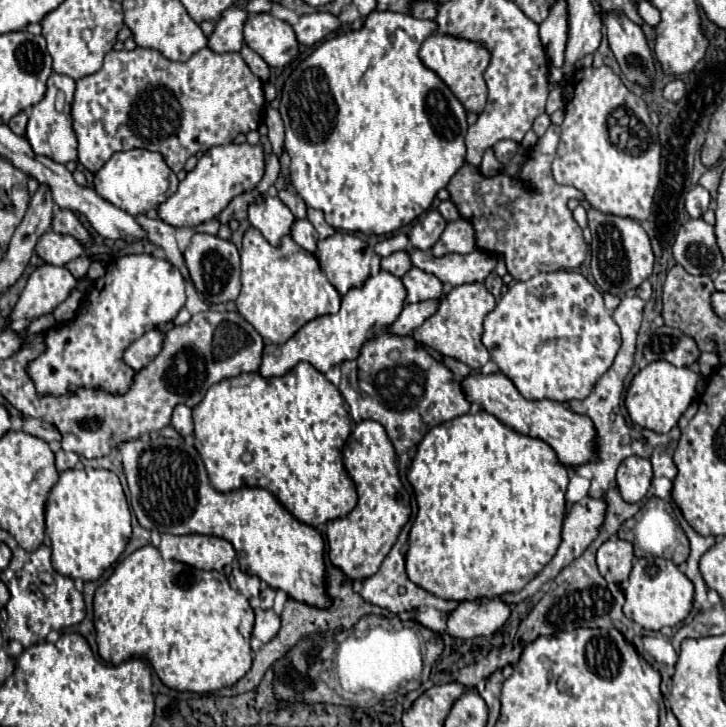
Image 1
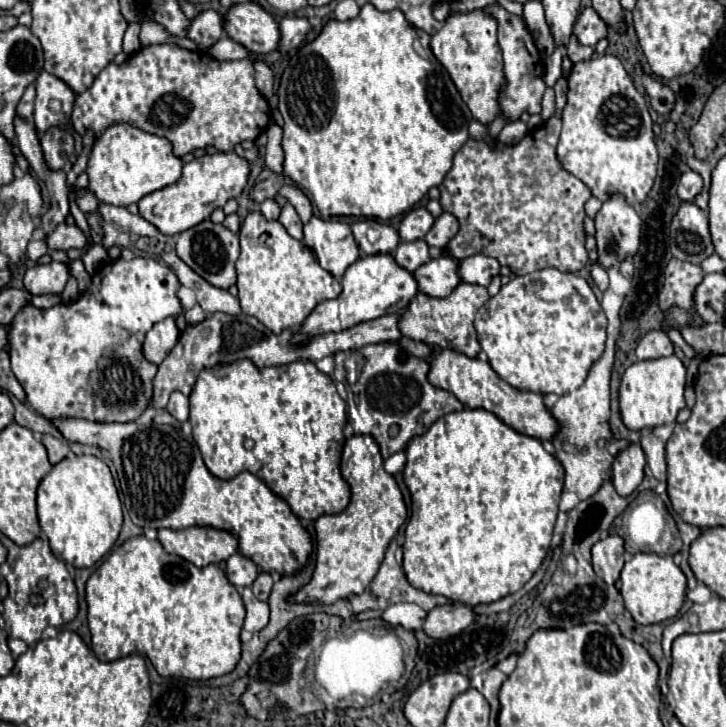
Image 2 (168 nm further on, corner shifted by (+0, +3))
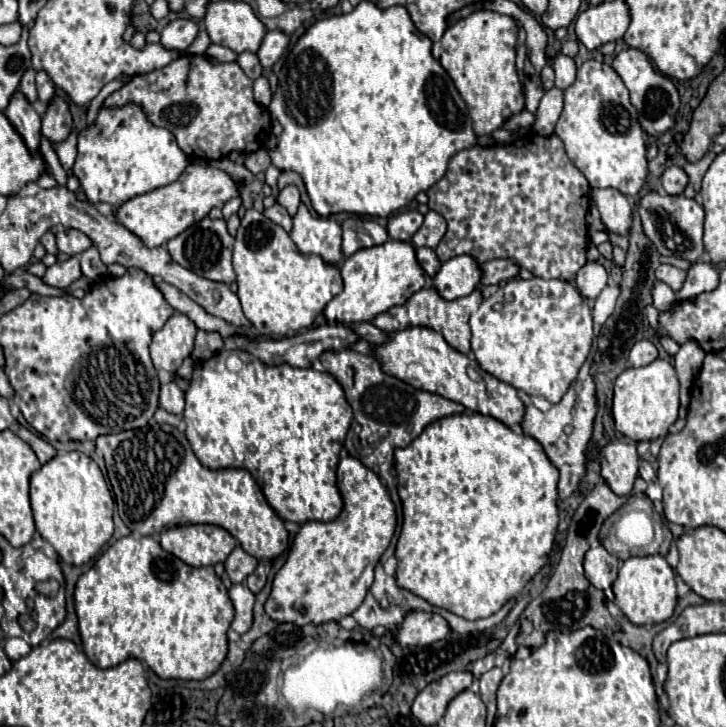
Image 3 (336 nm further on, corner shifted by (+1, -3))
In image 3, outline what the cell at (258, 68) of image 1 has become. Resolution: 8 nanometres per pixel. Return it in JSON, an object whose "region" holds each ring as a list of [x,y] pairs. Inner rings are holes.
{"region":[[[214,42],[208,46],[206,56],[210,58],[210,62],[216,62],[216,64],[220,64],[220,62],[234,62],[238,58],[238,54],[234,50],[228,50],[226,46],[216,46]]]}

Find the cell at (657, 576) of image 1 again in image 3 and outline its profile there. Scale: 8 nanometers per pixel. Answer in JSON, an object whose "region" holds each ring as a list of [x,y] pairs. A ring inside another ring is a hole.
{"region":[[[642,556],[642,558],[628,558],[614,582],[614,600],[624,616],[638,626],[644,624],[658,624],[668,620],[674,614],[678,604],[676,594],[676,576],[664,556]]]}

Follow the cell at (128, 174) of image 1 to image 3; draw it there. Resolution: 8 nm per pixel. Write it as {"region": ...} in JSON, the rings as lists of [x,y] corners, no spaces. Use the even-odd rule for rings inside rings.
{"region":[[[128,104],[116,110],[102,108],[92,126],[78,136],[78,156],[72,166],[88,202],[122,206],[134,196],[152,192],[180,178],[190,158],[178,148],[174,136],[146,120],[140,106]]]}

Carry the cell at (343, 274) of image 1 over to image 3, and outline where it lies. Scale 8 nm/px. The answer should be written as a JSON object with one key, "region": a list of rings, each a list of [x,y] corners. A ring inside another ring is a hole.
{"region":[[[304,204],[294,216],[294,228],[290,236],[300,252],[316,254],[328,264],[338,266],[344,258],[340,224],[330,218],[314,218]]]}

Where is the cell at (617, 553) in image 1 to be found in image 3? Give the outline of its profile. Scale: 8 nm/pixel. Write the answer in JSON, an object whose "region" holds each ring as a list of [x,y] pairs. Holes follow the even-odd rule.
{"region":[[[596,546],[590,548],[586,552],[584,558],[584,570],[586,570],[586,578],[602,592],[606,592],[606,598],[612,600],[612,584],[618,576],[618,558],[614,554],[610,554],[604,546]]]}

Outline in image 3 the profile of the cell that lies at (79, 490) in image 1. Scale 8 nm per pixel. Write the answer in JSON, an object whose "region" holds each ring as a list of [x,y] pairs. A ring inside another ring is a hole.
{"region":[[[82,452],[54,456],[30,478],[30,500],[38,534],[72,566],[90,562],[114,534],[114,500],[98,464]]]}

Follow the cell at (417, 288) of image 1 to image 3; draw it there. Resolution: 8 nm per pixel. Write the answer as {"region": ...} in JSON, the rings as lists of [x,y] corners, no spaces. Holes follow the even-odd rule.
{"region":[[[470,256],[450,258],[432,276],[432,286],[444,300],[456,300],[468,296],[472,290],[480,286],[478,264]]]}

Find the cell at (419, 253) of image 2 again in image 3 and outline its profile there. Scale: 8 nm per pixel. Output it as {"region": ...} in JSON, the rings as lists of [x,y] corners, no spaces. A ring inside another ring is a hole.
{"region":[[[416,248],[416,258],[418,258],[418,264],[422,266],[422,270],[424,270],[426,276],[434,276],[436,270],[440,268],[440,262],[438,262],[434,250],[428,250],[428,248]]]}

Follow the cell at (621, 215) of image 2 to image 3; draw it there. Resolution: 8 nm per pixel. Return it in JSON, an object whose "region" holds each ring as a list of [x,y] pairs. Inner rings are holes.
{"region":[[[592,190],[590,192],[592,204],[596,204],[602,224],[606,232],[614,232],[618,236],[628,236],[632,230],[632,208],[624,194],[618,190]]]}

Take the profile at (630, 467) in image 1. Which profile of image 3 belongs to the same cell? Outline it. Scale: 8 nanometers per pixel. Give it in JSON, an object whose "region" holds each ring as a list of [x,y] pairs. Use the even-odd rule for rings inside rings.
{"region":[[[610,442],[602,448],[602,478],[612,488],[614,494],[628,496],[632,492],[634,480],[638,476],[638,454],[636,444],[632,442]]]}

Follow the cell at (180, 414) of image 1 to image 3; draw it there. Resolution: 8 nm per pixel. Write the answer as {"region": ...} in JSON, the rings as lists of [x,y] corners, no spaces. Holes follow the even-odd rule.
{"region":[[[168,382],[160,390],[160,406],[170,412],[180,416],[184,412],[184,392],[176,386],[176,382]]]}

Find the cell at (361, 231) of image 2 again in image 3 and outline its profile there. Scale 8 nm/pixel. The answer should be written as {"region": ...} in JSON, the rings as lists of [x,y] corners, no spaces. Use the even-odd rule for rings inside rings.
{"region":[[[348,218],[342,222],[342,252],[344,256],[352,256],[356,250],[380,246],[388,240],[388,232],[376,220],[362,220]]]}

